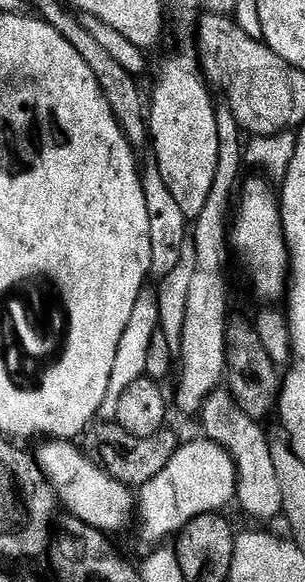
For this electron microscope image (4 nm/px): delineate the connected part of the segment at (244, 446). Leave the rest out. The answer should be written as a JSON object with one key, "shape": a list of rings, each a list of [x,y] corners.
{"shape":[[[217,390],[203,404],[201,413],[203,419],[202,435],[206,439],[212,440],[213,443],[219,444],[230,452],[235,469],[239,475],[239,486],[237,489],[237,504],[240,504],[245,511],[251,516],[256,516],[259,520],[271,520],[282,517],[283,503],[281,502],[281,485],[277,482],[277,474],[273,467],[273,454],[269,454],[269,436],[265,431],[264,425],[258,420],[249,418],[249,414],[245,414],[245,410],[241,410],[241,406],[237,406],[237,402],[232,400],[231,393],[226,390]]]}

